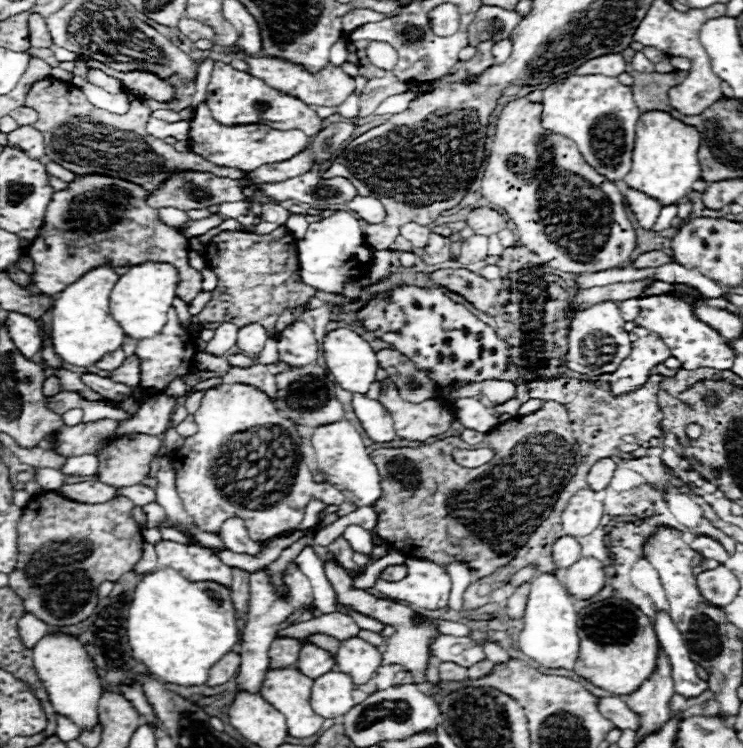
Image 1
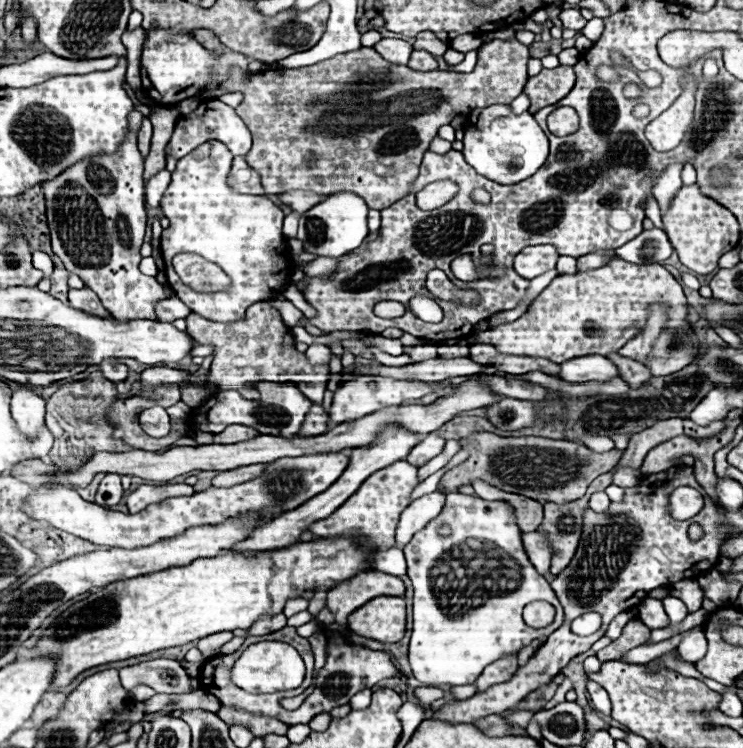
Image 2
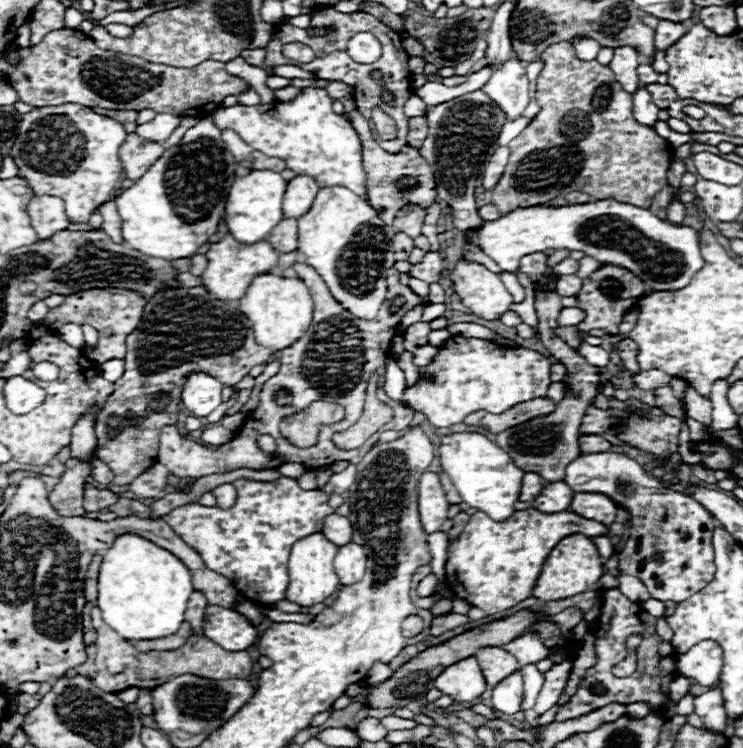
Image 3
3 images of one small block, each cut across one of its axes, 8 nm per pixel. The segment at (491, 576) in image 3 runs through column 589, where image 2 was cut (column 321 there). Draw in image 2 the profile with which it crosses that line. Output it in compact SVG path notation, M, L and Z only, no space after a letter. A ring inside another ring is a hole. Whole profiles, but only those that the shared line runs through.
M406 460L394 462L392 466L382 468L380 472L374 472L374 476L370 476L362 484L362 488L358 488L358 492L354 492L354 496L350 496L350 500L346 500L346 504L342 504L342 508L338 508L326 520L318 520L310 524L310 532L318 538L320 536L330 538L330 536L362 530L362 534L368 536L378 550L392 548L396 524L400 520L402 510L410 504L410 494L416 486L418 486L418 468L408 464Z

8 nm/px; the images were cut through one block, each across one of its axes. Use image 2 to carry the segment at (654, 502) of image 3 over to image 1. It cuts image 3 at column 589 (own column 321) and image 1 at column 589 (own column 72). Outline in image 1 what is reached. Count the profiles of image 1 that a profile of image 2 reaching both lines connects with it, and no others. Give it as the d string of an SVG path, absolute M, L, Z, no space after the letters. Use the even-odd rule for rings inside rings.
M580 490L572 496L566 510L562 512L562 528L568 536L588 536L596 530L602 520L604 506L596 500L594 490Z

